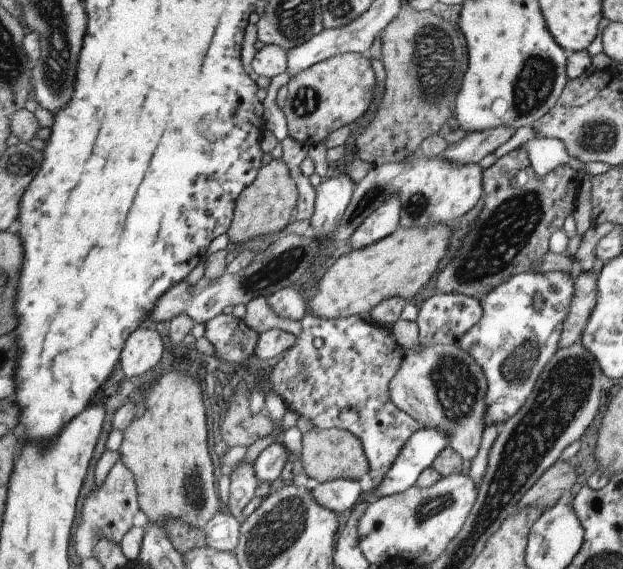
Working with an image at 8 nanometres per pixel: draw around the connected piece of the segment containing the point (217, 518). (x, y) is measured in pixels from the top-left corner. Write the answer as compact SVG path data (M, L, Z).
M224 509L219 510L202 527L206 546L211 549L232 553L239 539L239 524L237 520Z

